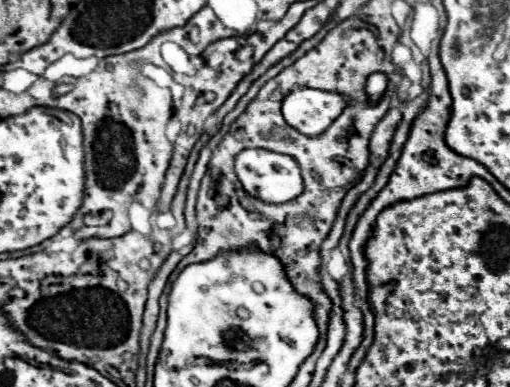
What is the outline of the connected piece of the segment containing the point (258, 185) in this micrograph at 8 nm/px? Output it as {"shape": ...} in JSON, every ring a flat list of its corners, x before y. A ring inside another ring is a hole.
{"shape":[[263,148,241,150,235,156,235,174,237,174,239,182,243,184,243,188,253,198,259,198,261,202,267,202,267,204,283,204,283,202,297,198,303,192,303,180,301,180,297,162,291,156,277,154,271,150,263,150],[259,166,263,166,263,168,259,168]]}

